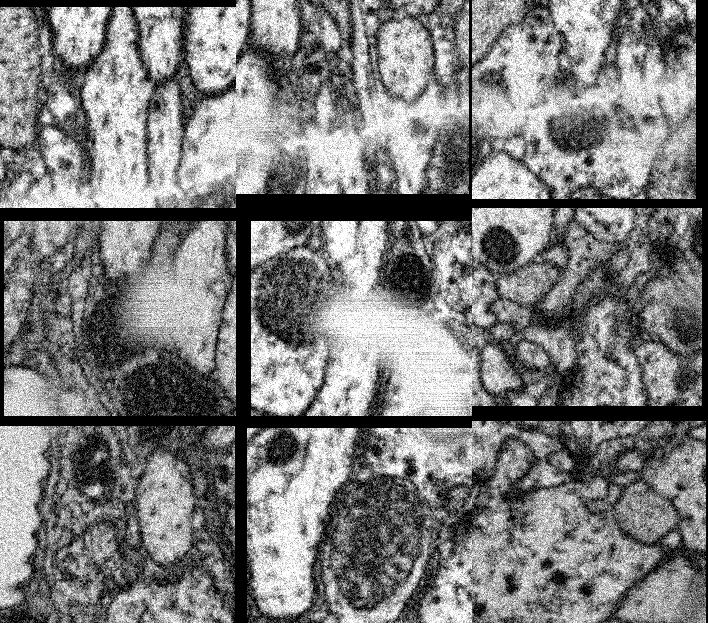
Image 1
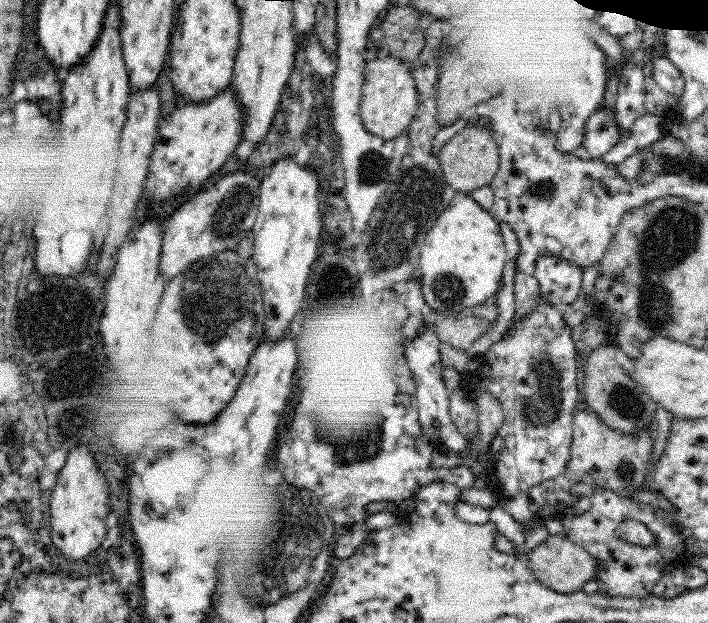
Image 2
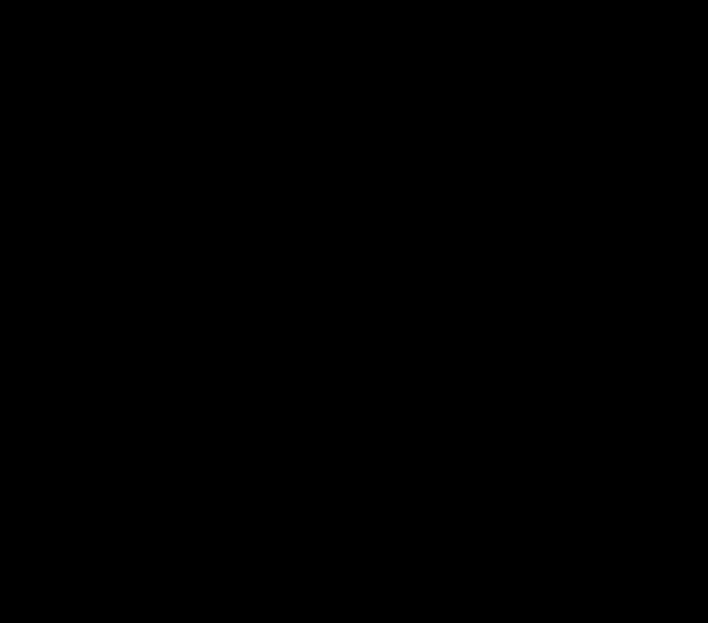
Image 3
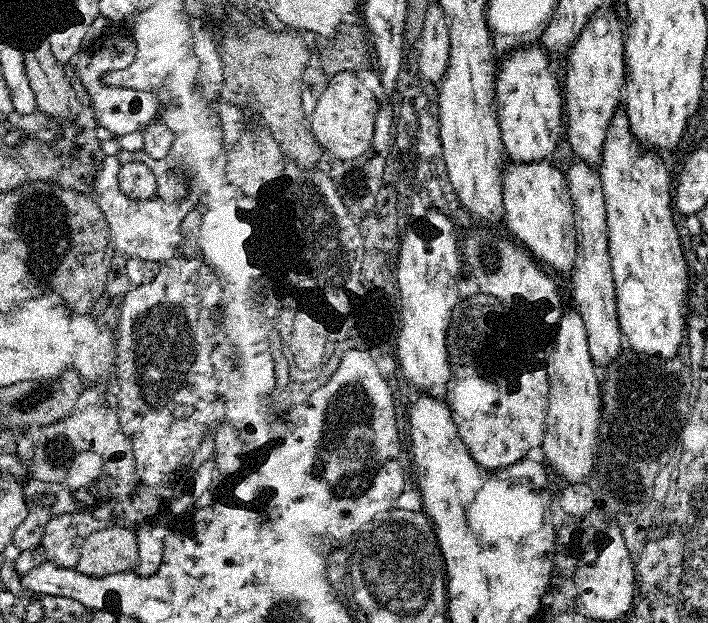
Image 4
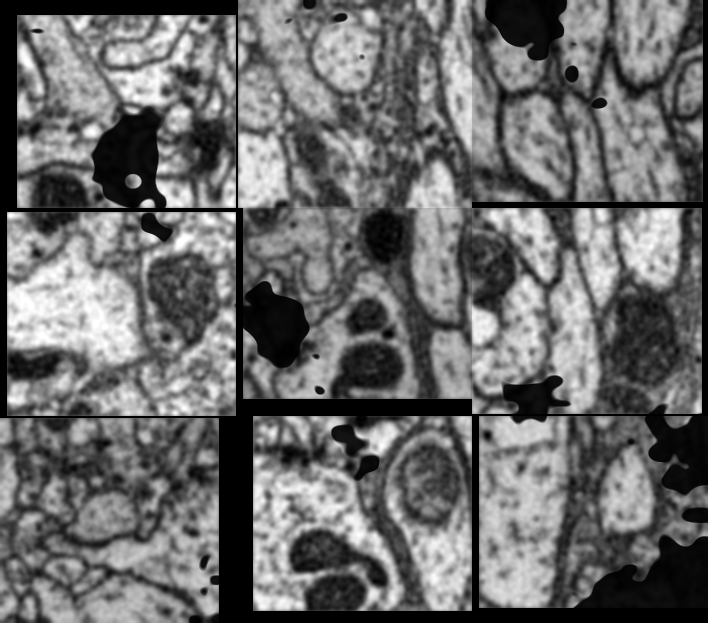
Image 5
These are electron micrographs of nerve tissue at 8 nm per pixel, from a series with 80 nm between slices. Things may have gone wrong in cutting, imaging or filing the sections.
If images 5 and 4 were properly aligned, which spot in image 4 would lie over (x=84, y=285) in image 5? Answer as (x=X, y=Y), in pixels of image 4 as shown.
(x=70, y=322)

